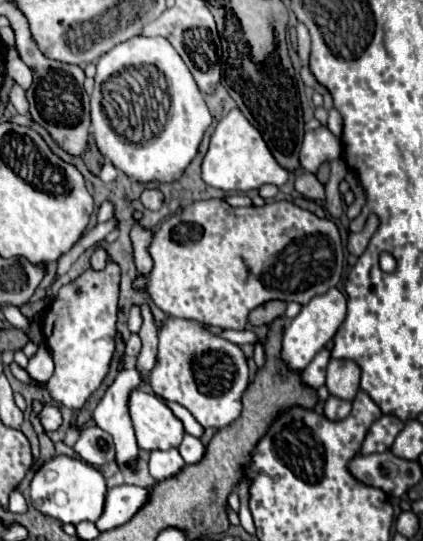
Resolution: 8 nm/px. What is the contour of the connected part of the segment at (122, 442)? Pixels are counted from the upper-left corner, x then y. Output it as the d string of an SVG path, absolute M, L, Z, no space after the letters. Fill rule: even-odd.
M135 368L121 370L93 412L95 424L113 436L117 448L117 464L121 468L125 468L127 462L135 460L139 454L129 416L129 396L137 386L139 372L135 372Z

